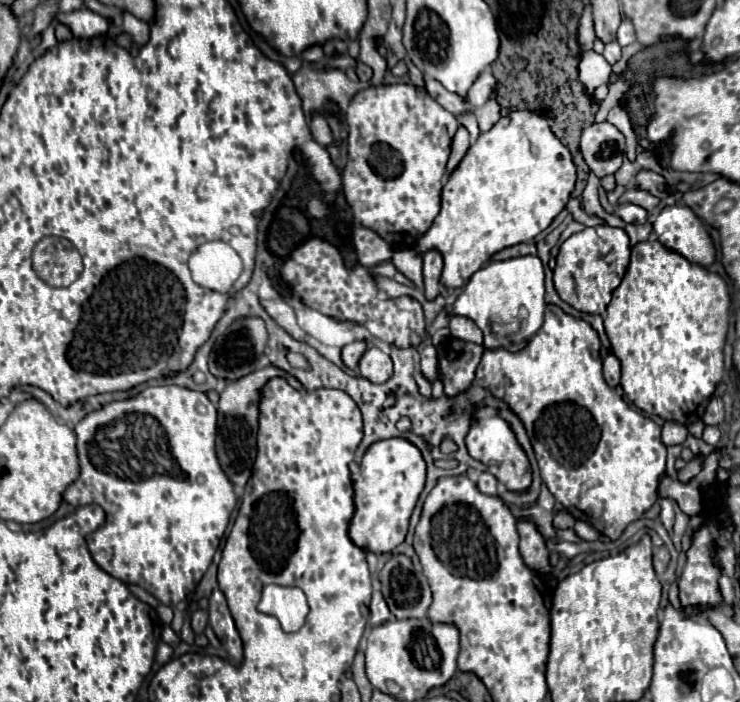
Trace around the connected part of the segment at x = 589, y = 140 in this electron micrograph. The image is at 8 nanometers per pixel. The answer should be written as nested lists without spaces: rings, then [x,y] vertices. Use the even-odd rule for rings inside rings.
[[[607,120],[591,124],[581,134],[581,154],[599,178],[615,174],[625,154],[625,136]]]

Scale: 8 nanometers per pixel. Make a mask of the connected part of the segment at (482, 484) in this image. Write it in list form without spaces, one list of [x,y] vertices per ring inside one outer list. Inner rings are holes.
[[[481,472],[479,480],[477,480],[477,486],[479,486],[479,490],[483,494],[489,494],[489,496],[497,494],[497,478],[493,474],[489,474],[489,472]]]

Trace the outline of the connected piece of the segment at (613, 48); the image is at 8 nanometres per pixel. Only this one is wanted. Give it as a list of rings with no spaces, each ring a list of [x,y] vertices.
[[[609,42],[609,44],[605,44],[603,58],[605,58],[609,64],[615,64],[615,62],[621,58],[621,46],[619,46],[617,42]]]

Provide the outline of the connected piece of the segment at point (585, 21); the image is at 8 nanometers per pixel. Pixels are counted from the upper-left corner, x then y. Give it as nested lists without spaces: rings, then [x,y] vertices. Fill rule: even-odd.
[[[585,6],[585,12],[581,16],[581,24],[579,24],[579,46],[583,52],[593,48],[595,42],[595,32],[593,32],[593,18],[591,18],[591,6]]]

